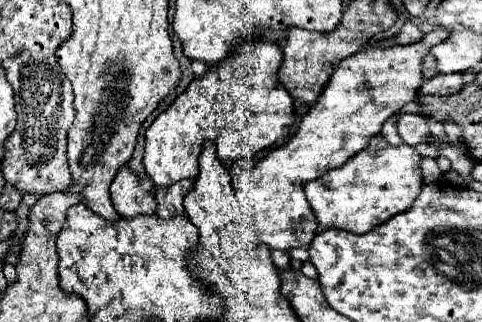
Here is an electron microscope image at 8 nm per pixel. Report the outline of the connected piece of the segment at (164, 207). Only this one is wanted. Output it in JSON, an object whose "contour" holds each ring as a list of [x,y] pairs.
{"contour":[[[180,180],[170,188],[156,188],[158,216],[162,220],[170,220],[170,216],[186,216],[182,202],[192,188],[194,188],[194,180]]]}

